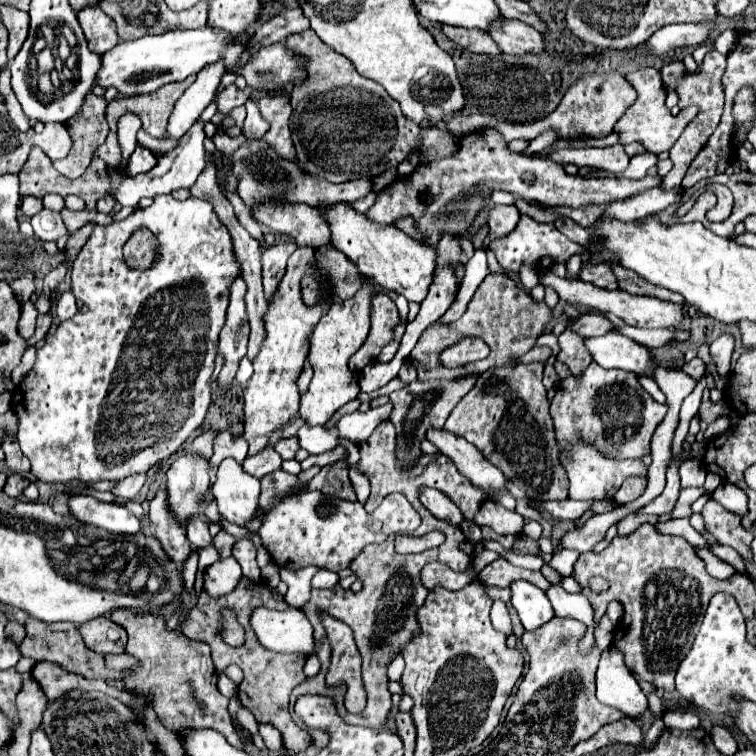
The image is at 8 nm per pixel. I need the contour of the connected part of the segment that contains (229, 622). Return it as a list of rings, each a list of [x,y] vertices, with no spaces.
[[[222,608],[222,628],[220,628],[220,634],[222,634],[224,642],[228,642],[234,648],[244,644],[244,628],[240,626],[236,612],[230,610],[230,608]]]

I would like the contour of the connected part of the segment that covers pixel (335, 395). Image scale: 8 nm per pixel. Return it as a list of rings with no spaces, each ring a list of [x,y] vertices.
[[[366,280],[354,298],[344,300],[340,306],[330,306],[328,312],[324,312],[320,322],[314,326],[312,334],[308,336],[310,350],[306,360],[312,366],[314,374],[306,392],[302,394],[300,416],[312,426],[318,426],[318,424],[324,426],[338,408],[354,400],[360,392],[358,380],[348,368],[348,360],[364,344],[370,330],[370,300],[372,296],[376,296],[372,286],[374,286],[372,280]]]

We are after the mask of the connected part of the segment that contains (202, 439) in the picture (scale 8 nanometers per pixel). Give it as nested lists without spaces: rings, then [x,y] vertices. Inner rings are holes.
[[[206,430],[204,434],[200,434],[200,436],[194,438],[190,450],[192,450],[194,454],[200,454],[200,456],[204,456],[204,458],[210,458],[210,456],[212,456],[212,442],[216,440],[218,434],[220,434],[218,430]]]

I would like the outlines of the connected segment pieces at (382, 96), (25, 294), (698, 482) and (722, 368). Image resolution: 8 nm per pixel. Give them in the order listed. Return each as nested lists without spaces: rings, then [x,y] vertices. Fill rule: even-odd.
[[[306,30],[290,34],[286,38],[286,46],[310,58],[308,80],[290,94],[290,132],[296,158],[306,172],[330,182],[374,178],[390,166],[398,166],[422,140],[424,162],[442,156],[446,158],[456,152],[458,142],[448,130],[432,130],[432,138],[428,138],[426,130],[412,124],[412,120],[404,120],[400,104],[396,104],[380,84],[360,76],[354,64],[338,52],[332,52],[316,32]]]
[[[26,272],[26,274],[22,274],[20,278],[16,278],[10,286],[12,286],[12,292],[14,292],[14,296],[18,298],[18,302],[24,304],[24,302],[28,302],[30,296],[34,294],[34,276],[32,276],[30,272]]]
[[[687,460],[679,467],[682,488],[703,487],[707,471],[698,460]]]
[[[724,334],[710,344],[710,354],[712,354],[712,360],[714,360],[714,366],[716,366],[718,374],[728,374],[730,372],[732,350],[734,350],[734,338],[730,334]]]

